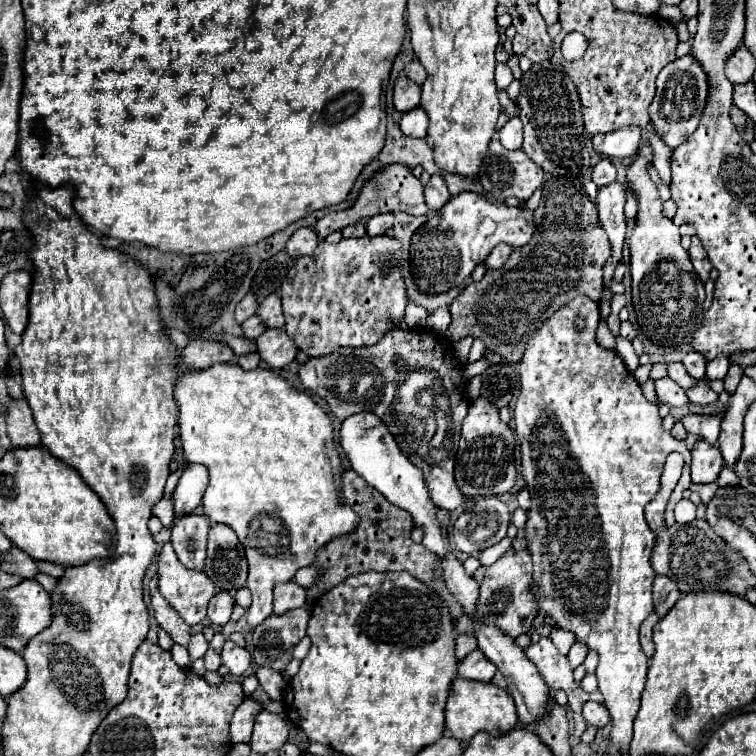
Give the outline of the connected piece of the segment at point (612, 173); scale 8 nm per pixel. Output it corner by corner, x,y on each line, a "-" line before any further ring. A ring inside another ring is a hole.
600,159
594,167
592,167
592,181
598,187
604,187
608,183
612,183
616,179
616,167
612,165
610,159

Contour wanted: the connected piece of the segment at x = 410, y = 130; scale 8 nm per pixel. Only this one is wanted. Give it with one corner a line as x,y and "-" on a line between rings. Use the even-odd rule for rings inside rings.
422,107
412,109
408,113
402,115
400,121
400,129
408,135
408,137
426,137
428,135
428,115
422,111

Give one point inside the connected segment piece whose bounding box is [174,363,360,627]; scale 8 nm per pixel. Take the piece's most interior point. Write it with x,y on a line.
269,448

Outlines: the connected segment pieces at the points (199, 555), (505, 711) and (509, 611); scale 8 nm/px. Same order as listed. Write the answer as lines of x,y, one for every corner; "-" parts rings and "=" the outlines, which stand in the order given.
190,513
174,519
170,543
184,567
188,569
204,567
208,531
210,531
210,521
204,515
=
460,677
454,681
446,703
446,729
452,733
452,737
468,743
480,731
498,737
498,735
506,735
516,725
518,725
518,713
506,689
500,689
492,683
464,681
=
506,551
494,565
480,567
474,573
478,585
480,585
480,601
478,601
478,615
484,623
498,625
504,629
510,637
518,637
522,633
528,633
540,607
536,603
536,595
530,591
532,587
532,555
522,551

